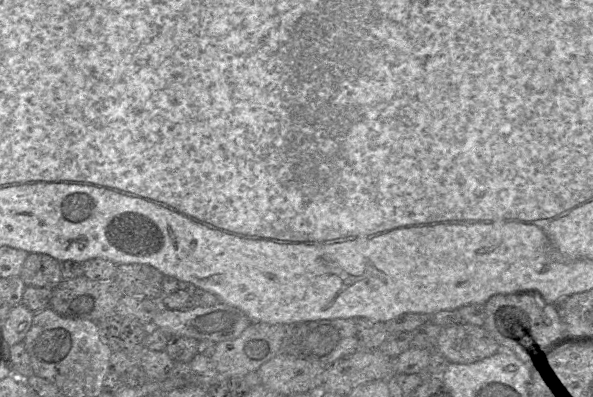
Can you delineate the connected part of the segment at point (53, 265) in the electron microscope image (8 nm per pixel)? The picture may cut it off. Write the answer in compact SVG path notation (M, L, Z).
M29 253L20 275L26 286L53 289L62 280L61 263L43 253Z

